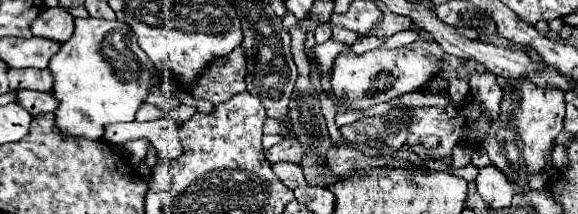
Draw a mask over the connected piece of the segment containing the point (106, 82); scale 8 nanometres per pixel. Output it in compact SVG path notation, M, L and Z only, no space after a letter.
M77 18L73 38L61 46L61 50L49 60L49 66L47 66L53 74L53 96L59 102L53 116L55 116L55 126L59 128L61 136L99 140L103 138L107 124L133 122L135 112L139 110L139 106L143 104L149 92L149 80L151 80L149 66L151 66L149 58L143 54L143 50L137 44L137 36L125 22Z

